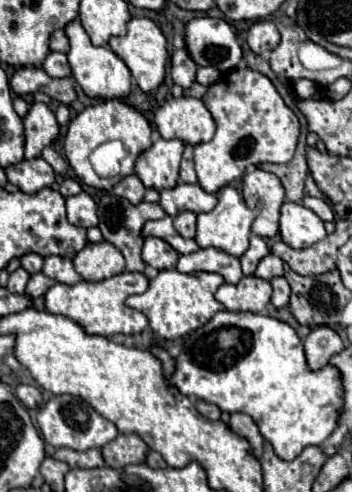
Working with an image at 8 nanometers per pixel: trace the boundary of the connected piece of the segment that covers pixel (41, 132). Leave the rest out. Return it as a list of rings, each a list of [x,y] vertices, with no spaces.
[[[30,103],[24,123],[24,157],[34,159],[40,151],[60,135],[60,125],[46,103]]]

